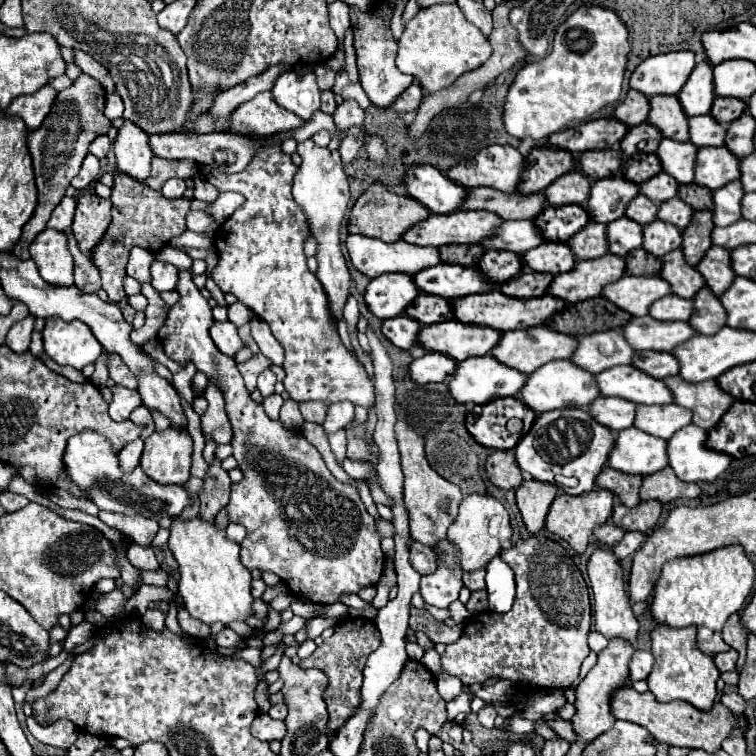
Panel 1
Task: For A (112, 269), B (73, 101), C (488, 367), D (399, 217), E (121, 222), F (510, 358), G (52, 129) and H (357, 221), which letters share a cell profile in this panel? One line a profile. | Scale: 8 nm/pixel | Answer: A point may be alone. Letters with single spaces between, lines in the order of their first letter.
A E
B G
C
D H
F

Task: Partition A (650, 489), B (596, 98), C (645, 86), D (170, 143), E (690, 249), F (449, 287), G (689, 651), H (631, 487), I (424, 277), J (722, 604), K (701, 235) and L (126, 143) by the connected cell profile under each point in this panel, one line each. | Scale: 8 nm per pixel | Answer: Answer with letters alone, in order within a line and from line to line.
A
B
C
D
E K
F I
G
H
J
L

